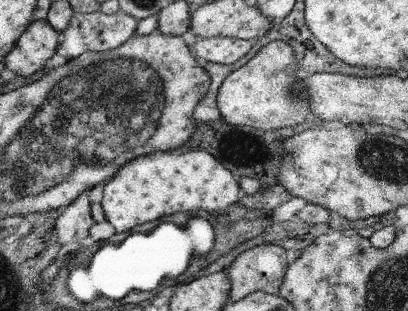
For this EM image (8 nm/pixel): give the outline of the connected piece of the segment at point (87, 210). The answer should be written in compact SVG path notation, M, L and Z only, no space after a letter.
M81 192L69 206L63 208L61 216L55 220L55 238L59 244L87 238L87 228L95 222L91 216L91 204L89 204L89 192Z

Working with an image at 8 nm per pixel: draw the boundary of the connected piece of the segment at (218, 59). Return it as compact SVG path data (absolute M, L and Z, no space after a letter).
M197 38L193 44L195 58L207 64L233 64L249 52L251 44L247 40L235 38Z

